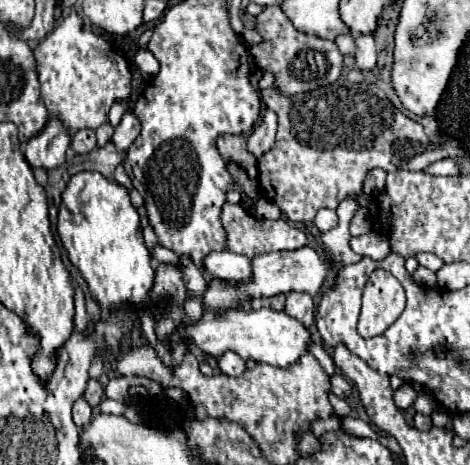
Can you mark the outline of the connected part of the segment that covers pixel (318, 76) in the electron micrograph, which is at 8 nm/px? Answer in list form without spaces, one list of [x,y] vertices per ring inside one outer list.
[[[266,6],[264,12],[258,16],[256,24],[258,34],[264,38],[258,46],[252,46],[252,56],[256,58],[262,70],[274,74],[278,86],[284,94],[300,94],[310,92],[320,86],[328,86],[336,82],[342,74],[342,54],[332,40],[320,40],[318,36],[308,36],[298,32],[280,6]]]

